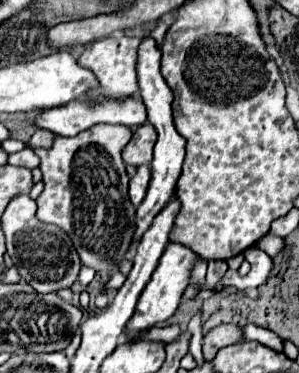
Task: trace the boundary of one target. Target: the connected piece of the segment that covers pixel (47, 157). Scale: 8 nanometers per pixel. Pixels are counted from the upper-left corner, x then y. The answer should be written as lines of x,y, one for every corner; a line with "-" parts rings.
95,124
77,136
53,136
51,148
35,148
41,158
45,190
37,198
37,218
61,228
73,242
81,262
99,272
107,284
111,272
127,256
135,234
135,206
129,202
129,174
121,152
131,140
131,128
121,124

